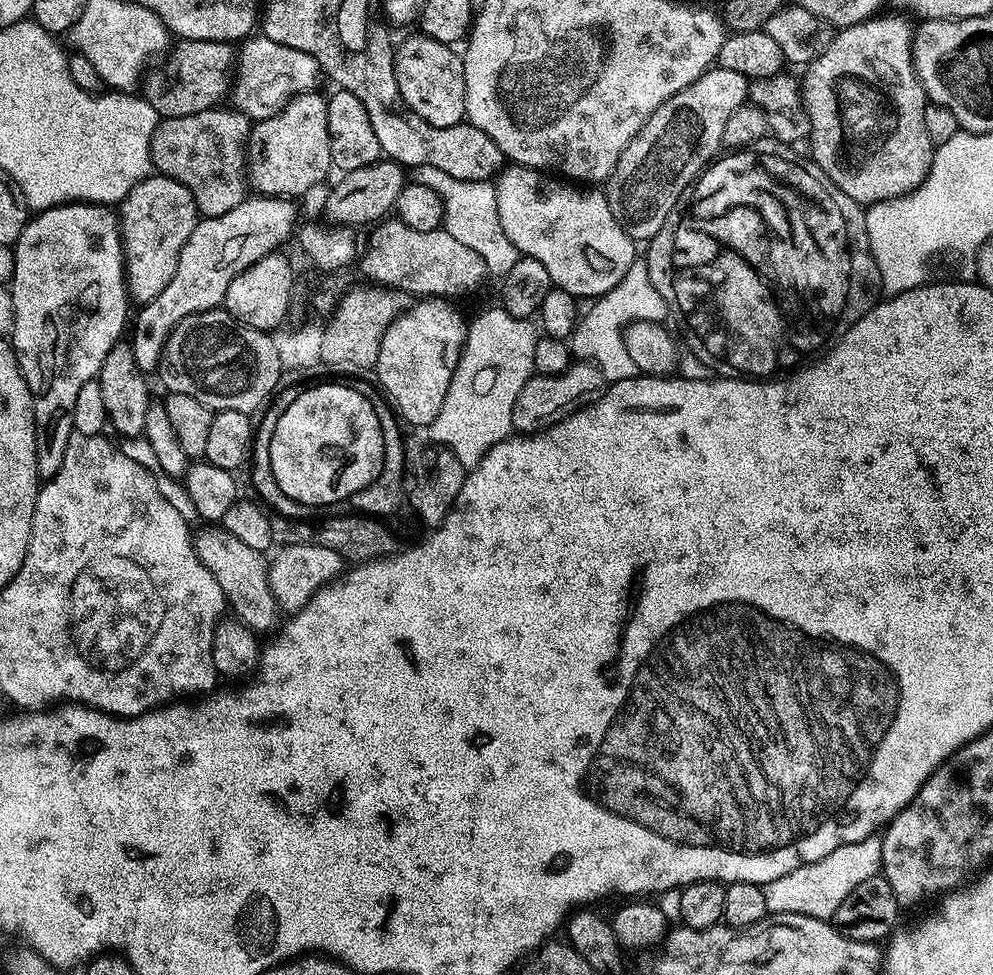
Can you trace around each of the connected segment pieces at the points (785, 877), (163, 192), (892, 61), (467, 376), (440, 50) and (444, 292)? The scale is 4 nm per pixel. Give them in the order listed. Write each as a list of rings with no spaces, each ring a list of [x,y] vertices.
[[[879,835],[862,838],[862,842],[838,846],[826,858],[818,858],[818,862],[799,864],[790,874],[782,874],[782,878],[774,878],[763,885],[766,894],[766,906],[769,913],[806,914],[810,918],[831,921],[832,915],[842,904],[846,894],[854,890],[854,886],[864,882],[866,878],[877,875],[881,871],[882,839]]]
[[[169,176],[146,177],[120,201],[118,229],[123,245],[123,275],[129,297],[135,303],[137,300],[137,305],[148,304],[170,286],[170,278],[174,278],[174,270],[178,270],[182,246],[186,246],[186,238],[190,238],[197,219],[196,203],[190,190]]]
[[[891,14],[892,16],[877,15],[871,20],[864,20],[860,24],[851,24],[849,28],[839,29],[836,37],[824,48],[824,53],[817,55],[812,63],[807,65],[805,76],[802,76],[802,97],[804,110],[808,115],[808,130],[810,141],[812,140],[811,163],[817,164],[821,170],[850,198],[854,198],[861,206],[882,203],[884,200],[897,200],[900,196],[907,196],[914,191],[926,177],[932,168],[932,154],[934,146],[930,142],[930,134],[926,134],[926,114],[924,106],[926,97],[924,88],[920,85],[920,79],[916,77],[916,67],[912,65],[912,37],[913,25],[908,25],[903,15]]]
[[[502,306],[488,308],[476,317],[471,317],[467,325],[468,336],[464,340],[464,348],[460,352],[460,361],[454,370],[454,378],[450,378],[450,390],[446,390],[446,402],[442,402],[442,410],[438,410],[438,418],[426,425],[428,440],[434,444],[444,444],[462,462],[465,469],[471,470],[490,449],[502,440],[508,439],[513,431],[512,415],[514,414],[514,398],[518,398],[518,390],[526,386],[526,382],[534,375],[534,346],[538,339],[535,327],[531,328],[528,320],[514,318]]]
[[[423,34],[415,35],[406,37],[401,44],[398,44],[392,57],[394,78],[398,82],[398,90],[404,99],[404,107],[418,114],[418,118],[430,122],[430,126],[435,128],[449,128],[461,123],[466,116],[466,82],[461,53],[451,44],[443,44]]]
[[[399,218],[375,225],[372,249],[368,252],[371,279],[381,286],[407,292],[416,298],[456,298],[459,292],[472,292],[489,275],[483,258],[450,234],[435,228],[419,232],[407,228]]]

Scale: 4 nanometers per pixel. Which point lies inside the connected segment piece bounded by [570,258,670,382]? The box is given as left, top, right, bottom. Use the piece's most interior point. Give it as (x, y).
(598, 338)

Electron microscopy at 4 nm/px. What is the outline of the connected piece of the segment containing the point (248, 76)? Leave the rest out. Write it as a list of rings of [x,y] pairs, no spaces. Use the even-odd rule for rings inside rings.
[[[253,34],[239,45],[234,60],[234,80],[235,76],[236,85],[230,88],[230,96],[232,92],[232,100],[236,103],[233,104],[235,111],[255,122],[278,114],[291,97],[313,91],[317,87],[316,79],[321,79],[322,73],[310,54],[282,46],[282,42],[274,42],[269,36]]]

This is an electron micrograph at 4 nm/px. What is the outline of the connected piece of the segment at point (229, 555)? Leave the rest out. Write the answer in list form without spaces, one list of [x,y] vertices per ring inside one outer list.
[[[200,527],[204,528],[195,529],[194,543],[202,566],[206,566],[206,570],[210,570],[210,574],[214,574],[214,582],[218,582],[218,586],[222,586],[222,594],[227,607],[236,611],[233,612],[235,617],[248,628],[263,634],[275,622],[276,616],[278,617],[276,599],[268,586],[265,553],[258,549],[250,549],[241,539],[236,538],[224,527]]]

